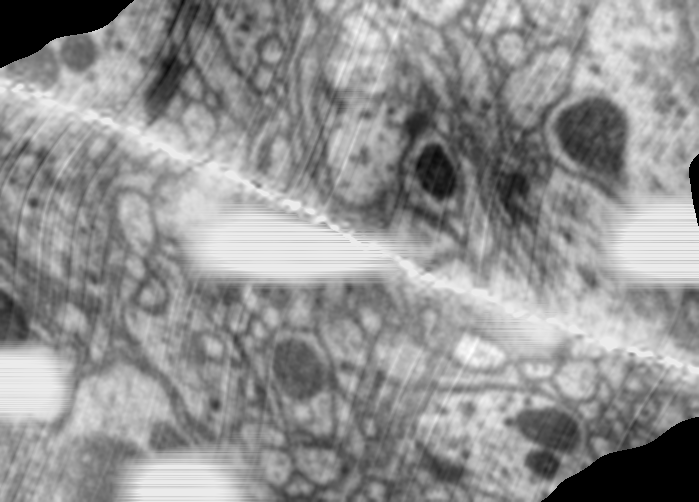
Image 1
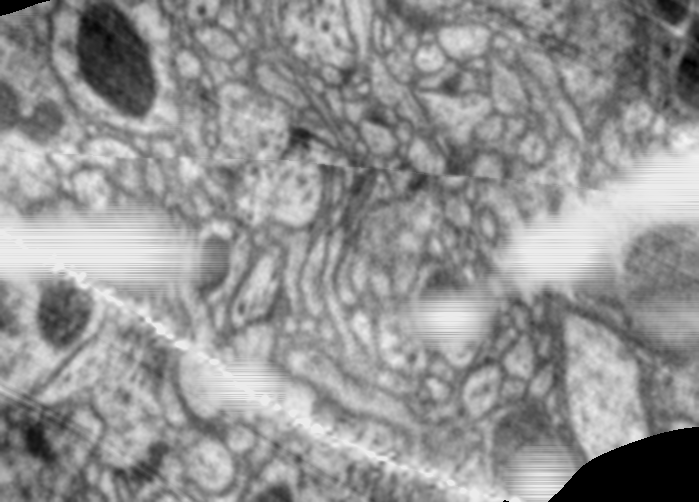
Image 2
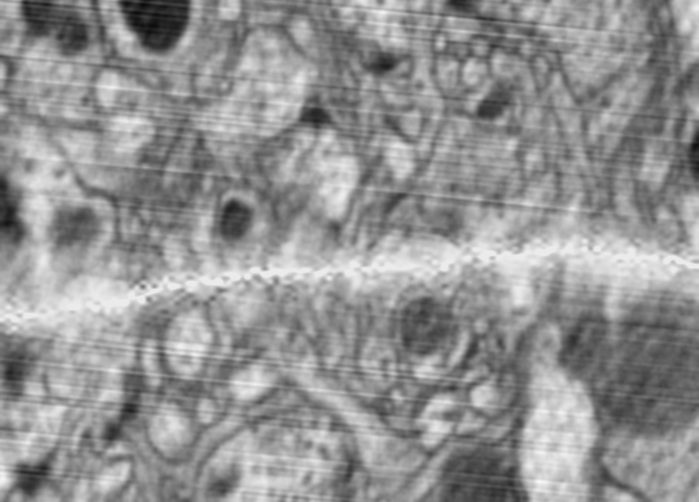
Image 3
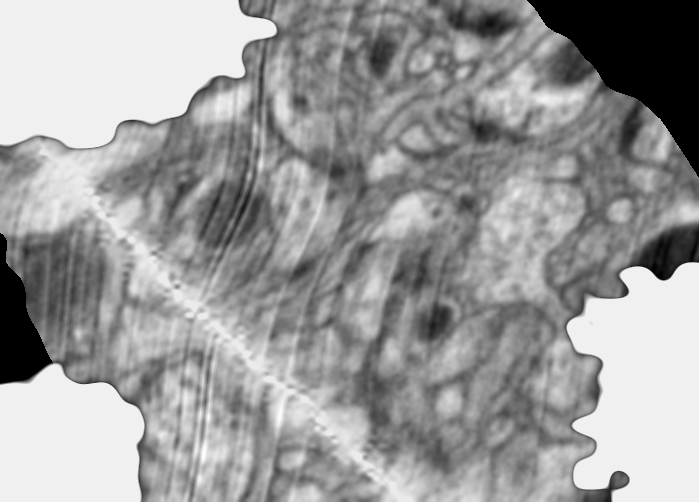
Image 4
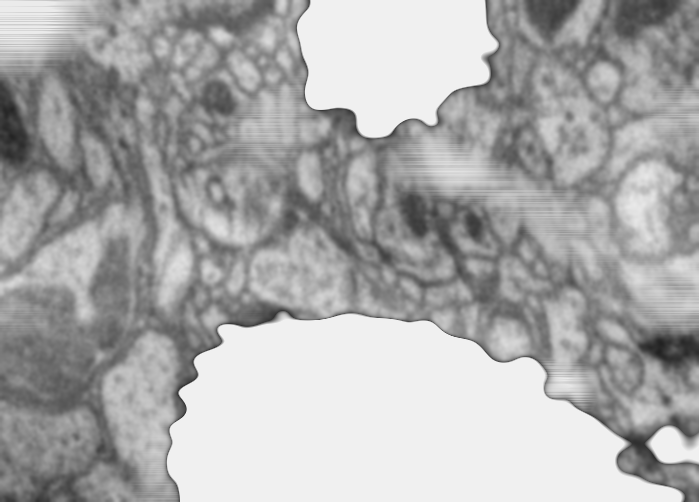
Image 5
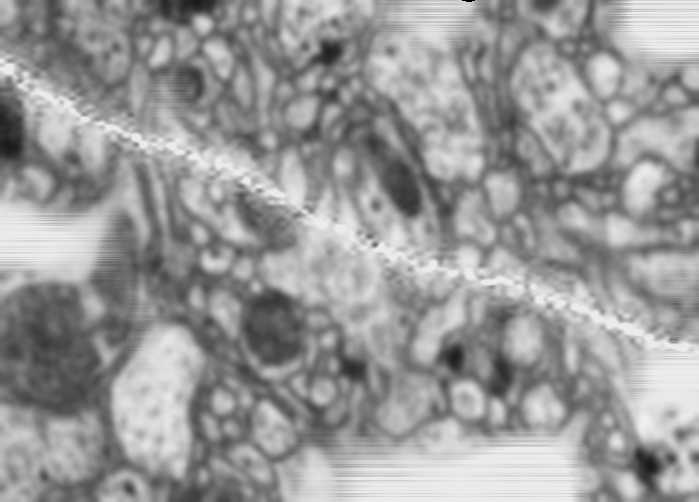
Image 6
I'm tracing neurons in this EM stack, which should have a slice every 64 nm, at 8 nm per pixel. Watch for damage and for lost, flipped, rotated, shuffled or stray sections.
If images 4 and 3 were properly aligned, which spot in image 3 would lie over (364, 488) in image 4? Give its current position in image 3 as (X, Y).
(150, 366)

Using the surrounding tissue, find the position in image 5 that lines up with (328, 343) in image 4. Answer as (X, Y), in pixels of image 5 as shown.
(439, 303)

